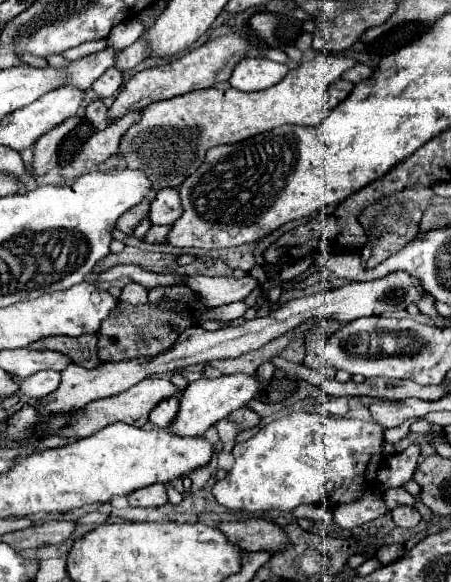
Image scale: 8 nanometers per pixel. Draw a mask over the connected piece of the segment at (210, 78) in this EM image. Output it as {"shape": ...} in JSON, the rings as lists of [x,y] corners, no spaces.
{"shape":[[[227,34],[221,38],[213,38],[209,42],[205,42],[203,46],[179,56],[177,60],[165,64],[165,66],[155,66],[155,68],[147,68],[137,72],[127,84],[125,88],[119,92],[119,96],[115,98],[113,106],[107,110],[109,120],[117,120],[121,116],[125,116],[127,112],[133,110],[141,110],[153,102],[159,100],[167,100],[185,92],[193,92],[193,90],[201,90],[201,88],[211,88],[217,82],[229,80],[233,68],[237,66],[239,60],[245,58],[245,52],[251,48],[251,44],[247,42],[247,38],[243,34]]]}

